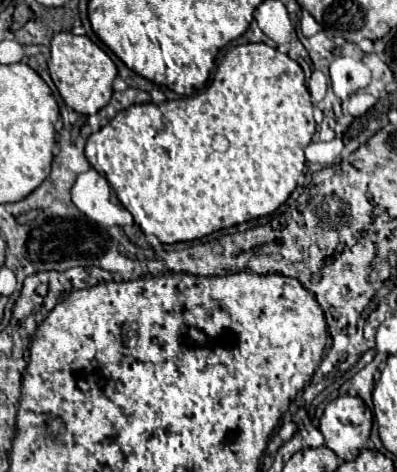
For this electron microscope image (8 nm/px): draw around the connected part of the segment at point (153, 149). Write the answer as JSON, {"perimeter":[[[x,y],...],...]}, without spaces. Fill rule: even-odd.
{"perimeter":[[[248,43],[226,53],[212,83],[200,95],[160,105],[142,103],[120,111],[108,125],[88,137],[86,159],[108,179],[118,201],[132,213],[142,233],[170,245],[200,239],[212,231],[276,211],[306,171],[304,149],[314,129],[314,107],[302,67],[266,43]],[[216,135],[224,135],[230,143],[224,153],[212,147]]]}

